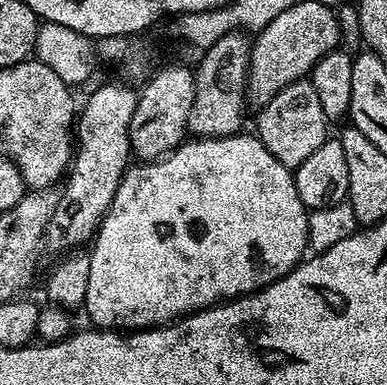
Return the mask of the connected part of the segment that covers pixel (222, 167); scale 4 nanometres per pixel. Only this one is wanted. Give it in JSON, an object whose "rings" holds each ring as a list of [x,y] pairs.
{"rings":[[[247,132],[229,134],[226,138],[196,136],[181,142],[177,150],[172,151],[167,158],[162,158],[159,162],[129,165],[90,246],[90,280],[86,280],[86,300],[82,310],[83,313],[88,313],[88,318],[92,321],[89,323],[93,327],[101,330],[119,328],[124,332],[151,330],[194,314],[198,310],[204,310],[208,306],[218,306],[221,302],[230,302],[246,294],[252,294],[255,290],[266,288],[282,276],[289,274],[295,266],[300,265],[308,250],[310,211],[302,204],[302,196],[298,196],[293,171],[278,160],[274,160],[274,156],[270,156],[267,148],[260,143],[259,137],[249,134]]]}

